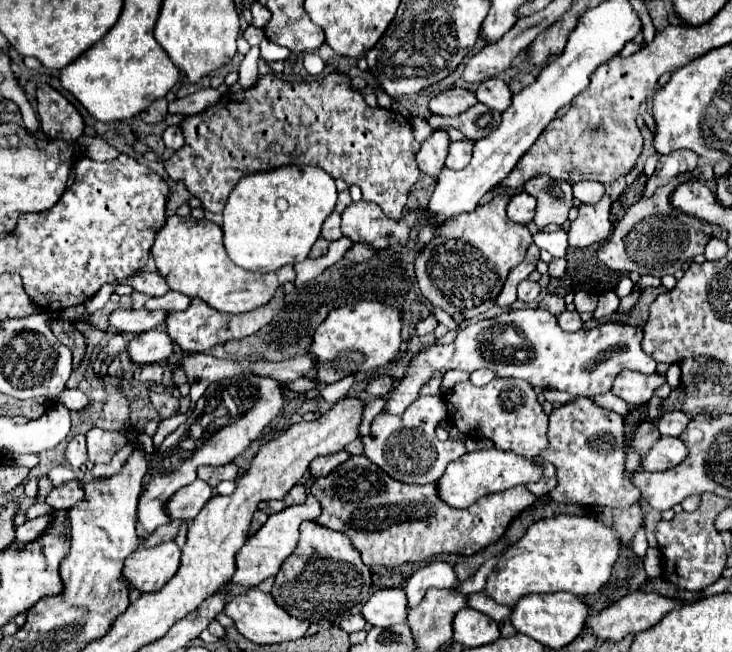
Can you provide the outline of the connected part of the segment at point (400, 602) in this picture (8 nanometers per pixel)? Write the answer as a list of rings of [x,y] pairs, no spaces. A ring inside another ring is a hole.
[[[402,588],[378,590],[362,608],[362,618],[370,626],[392,626],[406,620],[406,594]]]

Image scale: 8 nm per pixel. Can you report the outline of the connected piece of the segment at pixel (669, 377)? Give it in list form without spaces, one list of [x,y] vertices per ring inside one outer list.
[[[672,364],[669,367],[668,371],[666,372],[665,376],[666,376],[667,383],[670,384],[670,387],[672,389],[680,386],[681,377],[682,377],[680,365],[679,364]]]

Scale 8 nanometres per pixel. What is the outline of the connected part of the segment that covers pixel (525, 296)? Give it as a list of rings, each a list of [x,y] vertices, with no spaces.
[[[524,280],[524,282],[518,284],[518,298],[520,298],[520,300],[524,300],[524,302],[532,302],[538,294],[540,294],[540,286],[538,286],[538,282]]]

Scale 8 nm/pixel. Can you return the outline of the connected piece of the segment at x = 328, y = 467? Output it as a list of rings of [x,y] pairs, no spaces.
[[[336,452],[336,454],[332,454],[332,456],[320,456],[320,458],[316,458],[316,460],[312,460],[312,464],[310,464],[310,472],[312,472],[312,476],[314,478],[320,478],[320,476],[328,476],[338,464],[342,464],[342,462],[346,462],[350,456],[348,456],[348,452]]]

